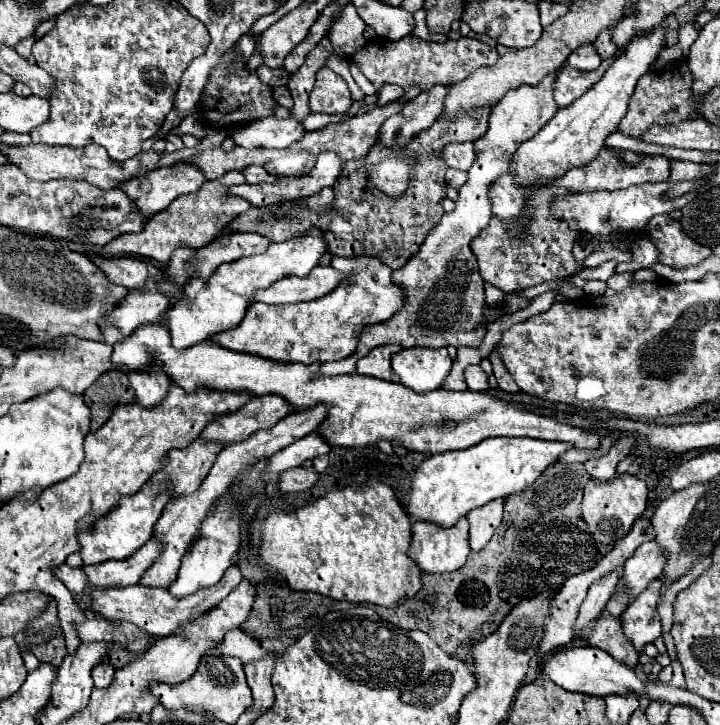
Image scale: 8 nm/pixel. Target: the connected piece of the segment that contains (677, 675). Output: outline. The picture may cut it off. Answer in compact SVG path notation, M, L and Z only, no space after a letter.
M670 655L670 661L672 661L672 669L674 669L674 677L672 677L672 685L674 687L686 687L686 683L684 683L684 675L682 675L682 665L678 663L678 657L672 657Z

